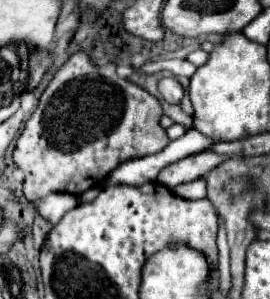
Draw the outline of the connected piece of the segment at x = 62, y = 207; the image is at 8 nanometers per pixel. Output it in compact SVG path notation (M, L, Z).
M50 194L46 196L40 204L36 204L36 210L50 220L52 224L56 224L68 210L72 210L78 204L78 198L72 194Z

